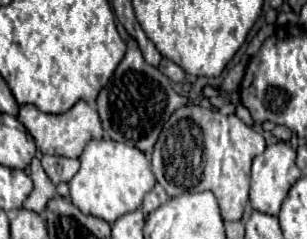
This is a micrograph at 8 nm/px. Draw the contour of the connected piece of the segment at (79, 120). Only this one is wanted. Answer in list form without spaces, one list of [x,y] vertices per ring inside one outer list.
[[[78,101],[70,111],[60,115],[48,115],[38,111],[34,105],[20,105],[18,119],[26,125],[30,135],[36,141],[36,147],[44,155],[62,155],[62,157],[80,157],[86,143],[92,139],[102,139],[104,129],[98,117],[98,111],[90,107],[86,101]]]

